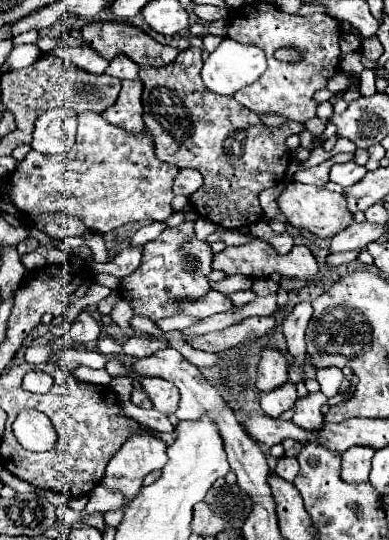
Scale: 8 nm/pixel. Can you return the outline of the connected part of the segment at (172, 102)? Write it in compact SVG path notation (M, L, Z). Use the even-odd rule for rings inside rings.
M201 49L181 51L173 63L157 69L141 69L143 123L149 131L157 159L175 167L191 167L203 175L207 191L195 191L189 201L193 209L225 229L241 229L263 219L259 193L283 181L291 165L285 145L289 135L305 131L303 123L285 121L279 127L265 125L257 115L245 111L233 97L213 95L201 83Z

